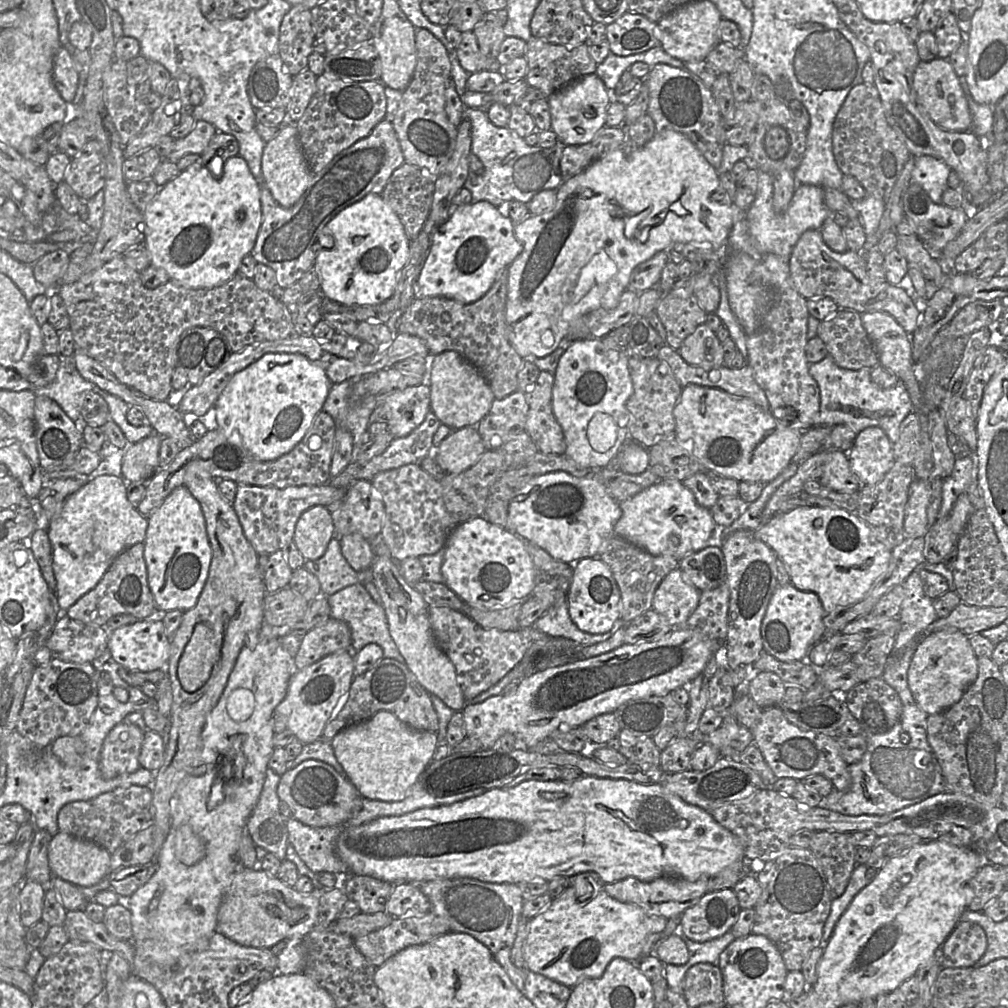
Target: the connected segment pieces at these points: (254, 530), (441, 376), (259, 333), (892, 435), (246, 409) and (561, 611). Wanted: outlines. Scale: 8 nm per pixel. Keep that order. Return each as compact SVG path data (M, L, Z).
M236 484L237 494L232 506L245 537L258 555L270 555L284 549L293 541L296 523L303 512L316 505L341 503L347 492L347 488L337 488L330 484L288 486L282 489Z
M443 351L435 355L429 387L430 410L442 424L452 430L476 426L489 412L495 399L489 383L481 372L456 351Z
M118 255L102 267L83 275L78 281L59 284L51 291L56 291L64 301L75 349L98 361L121 383L156 401L166 401L173 389L174 346L178 337L188 328L207 327L216 330L227 339L232 353L253 343L297 335L291 314L282 301L258 288L252 279L239 271L225 284L213 288L193 289L169 280L149 289L143 285L140 273L125 263L123 255Z
M831 356L809 365L809 373L820 391L820 410L817 425L835 426L845 424L856 434L868 427L880 427L894 445L900 435L900 425L914 411L910 394L902 381L891 388L883 389L870 378L870 368L849 370L839 367Z
M266 353L257 361L247 366L242 371L236 373L228 382L213 408L215 411L215 419L217 428L221 429L228 440L236 445L242 445L247 449L256 459L261 461L275 460L282 455L291 451L304 437L310 428L316 415L322 410L323 404L327 398L331 388L331 381L326 375L326 372L320 366L311 363L304 355L297 353Z
M557 601L534 623L534 627L551 637L564 637L584 646L594 645L608 640L616 631L624 627L621 620L616 620L612 629L604 634L589 634L581 631L571 620L568 601Z

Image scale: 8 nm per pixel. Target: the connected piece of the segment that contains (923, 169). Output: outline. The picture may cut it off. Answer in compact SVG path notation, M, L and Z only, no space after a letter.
M930 155L915 157L911 182L920 185L935 204L942 204L942 194L948 188L951 168L942 160Z

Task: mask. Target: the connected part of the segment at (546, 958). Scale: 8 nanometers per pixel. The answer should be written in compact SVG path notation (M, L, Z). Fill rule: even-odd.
M567 887L559 897L552 899L544 910L529 921L529 931L523 948L526 968L573 988L585 979L601 977L614 958L638 962L642 958L642 950L648 936L661 933L666 922L664 917L649 916L635 905L613 899L604 889L588 904L578 904L574 899L573 890Z

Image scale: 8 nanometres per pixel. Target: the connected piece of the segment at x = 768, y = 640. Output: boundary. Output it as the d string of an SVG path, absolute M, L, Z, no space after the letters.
M791 583L779 585L769 601L761 623L763 649L781 661L806 660L808 651L823 637L825 615L816 593L798 590Z

